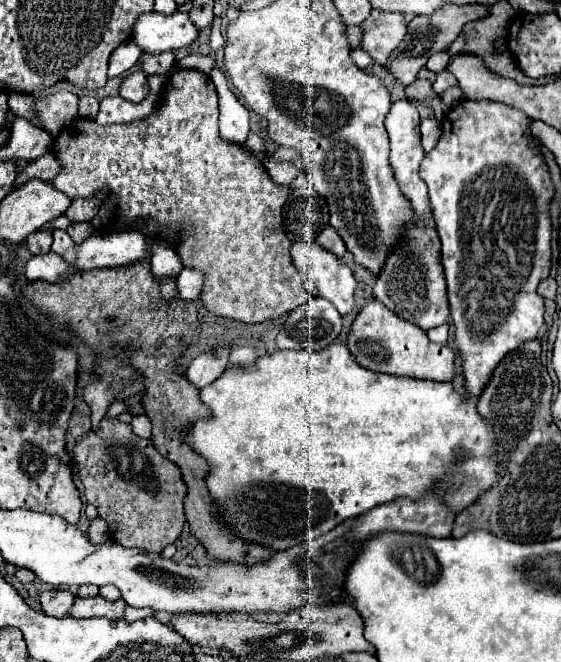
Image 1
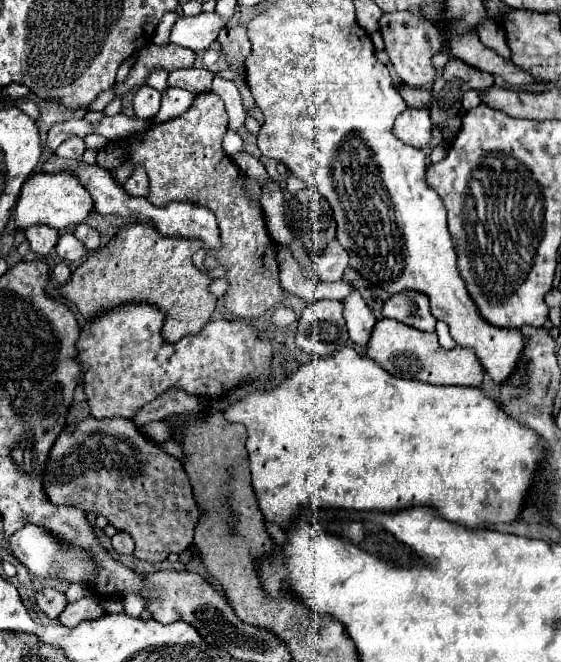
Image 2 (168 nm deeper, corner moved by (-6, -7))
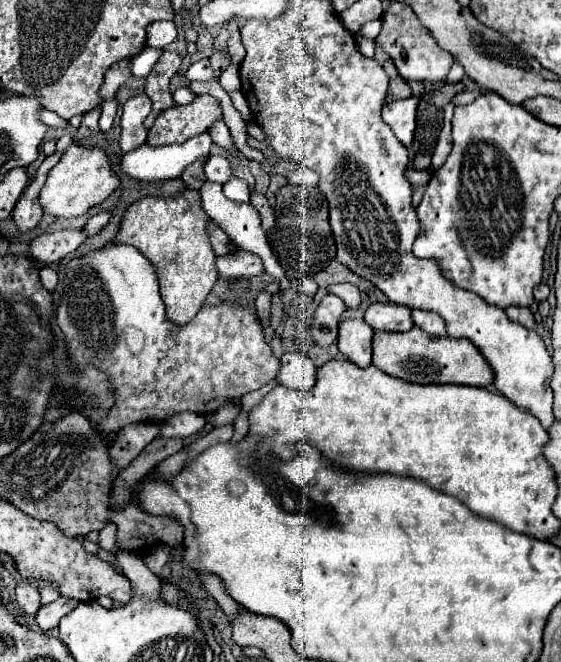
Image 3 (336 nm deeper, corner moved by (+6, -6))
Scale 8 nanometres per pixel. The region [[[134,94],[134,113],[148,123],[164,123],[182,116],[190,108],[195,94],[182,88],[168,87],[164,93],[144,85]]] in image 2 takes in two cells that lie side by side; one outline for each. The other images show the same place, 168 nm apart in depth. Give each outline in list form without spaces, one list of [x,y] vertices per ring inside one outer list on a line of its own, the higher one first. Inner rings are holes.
[[[147,85],[138,88],[135,93],[133,111],[136,117],[152,123],[161,108],[161,93]]]
[[[168,87],[164,93],[161,93],[161,108],[152,123],[160,124],[182,116],[192,105],[194,97],[195,94],[188,92],[188,90]]]

